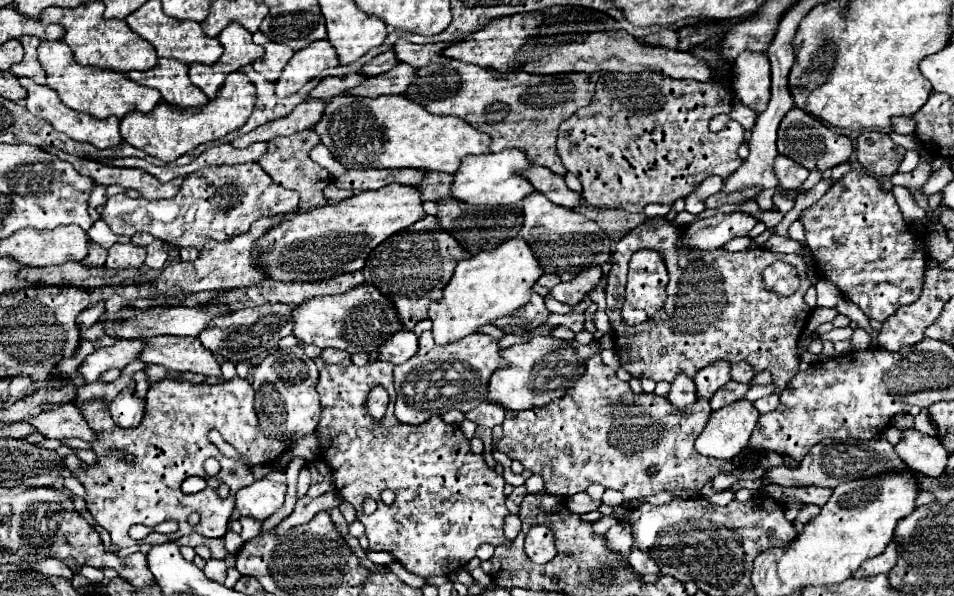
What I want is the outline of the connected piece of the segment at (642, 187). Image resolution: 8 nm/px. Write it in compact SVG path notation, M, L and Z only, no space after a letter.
M692 46L694 58L712 64L712 74L718 76L710 82L693 79L668 78L654 72L600 74L596 82L596 94L588 108L582 108L560 124L558 130L558 154L568 172L572 172L582 184L582 198L590 206L620 208L626 212L642 212L648 204L674 204L678 198L686 198L704 178L716 174L720 178L730 176L738 166L738 146L744 140L744 128L730 120L724 130L710 132L708 122L716 114L730 114L734 104L732 72L734 64L718 56L720 52L706 46Z

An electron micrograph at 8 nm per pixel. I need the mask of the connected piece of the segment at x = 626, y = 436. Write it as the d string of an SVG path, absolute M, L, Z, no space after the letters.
M594 356L592 360L588 360L588 366L586 366L584 376L582 376L560 400L552 400L552 402L546 404L546 406L536 406L536 408L520 410L520 412L518 412L518 410L508 410L508 412L506 412L506 418L504 418L504 422L502 422L502 428L504 428L502 438L500 438L494 446L496 446L500 452L506 452L512 460L522 462L526 470L530 470L530 472L534 472L534 474L540 474L540 476L544 478L546 492L552 494L552 496L560 496L560 498L570 498L570 496L576 494L576 492L584 492L584 490L586 490L590 484L594 484L594 482L598 482L598 484L602 484L602 486L606 486L606 488L620 490L628 502L632 502L632 500L642 500L642 498L652 496L652 494L656 494L656 492L660 492L660 490L692 490L692 492L698 492L698 490L702 490L702 486L704 486L706 482L710 482L714 476L718 476L718 474L730 474L730 472L734 472L734 470L738 470L738 468L744 466L744 460L742 460L740 456L736 456L736 458L732 458L732 460L718 460L718 458L702 456L702 454L698 454L698 452L694 450L694 440L702 434L702 430L706 428L708 416L712 414L708 400L704 400L704 398L700 400L700 398L698 398L692 406L684 408L682 412L676 412L676 406L674 406L668 398L656 396L654 392L652 392L652 394L646 394L646 392L634 394L634 392L630 390L630 386L624 386L624 388L622 388L624 392L616 392L616 390L614 390L616 380L606 380L606 378L608 378L608 370L610 370L610 374L614 374L612 368L608 368L608 366L602 364L600 356Z

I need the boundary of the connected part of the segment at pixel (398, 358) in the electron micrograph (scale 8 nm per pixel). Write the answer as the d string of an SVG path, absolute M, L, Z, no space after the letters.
M396 332L396 336L392 336L392 340L388 340L388 344L384 344L384 348L380 348L380 360L388 360L392 364L402 364L408 358L412 358L418 352L418 336L414 332Z

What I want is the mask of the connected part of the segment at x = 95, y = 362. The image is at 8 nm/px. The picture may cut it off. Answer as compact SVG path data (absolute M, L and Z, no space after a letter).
M116 338L116 342L112 346L94 350L82 362L80 374L84 376L86 382L96 382L102 372L106 372L110 368L122 370L126 364L136 360L142 354L144 346L146 346L144 340L122 340L122 338Z

